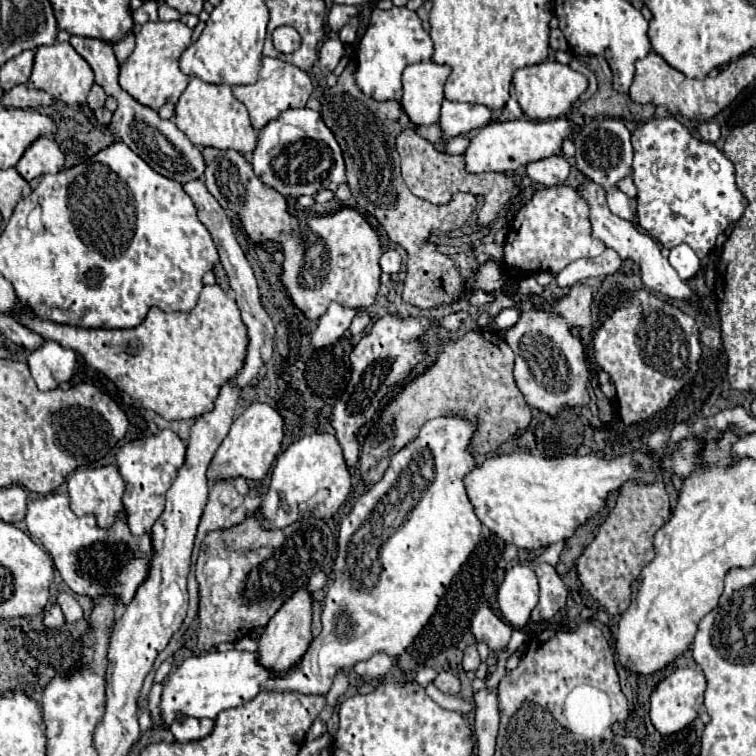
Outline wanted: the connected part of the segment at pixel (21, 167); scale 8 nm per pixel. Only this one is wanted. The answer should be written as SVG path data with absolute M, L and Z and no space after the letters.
M51 137L37 139L17 163L17 171L25 181L31 181L45 173L57 173L63 167L65 167L65 155Z

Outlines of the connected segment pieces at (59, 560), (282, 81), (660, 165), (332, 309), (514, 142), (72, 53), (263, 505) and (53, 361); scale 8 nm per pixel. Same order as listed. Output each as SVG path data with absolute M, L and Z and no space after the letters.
M51 493L29 501L27 505L27 531L39 541L53 557L53 563L75 595L85 595L91 601L99 597L117 597L119 603L129 605L137 587L149 577L153 559L151 533L135 537L129 531L127 511L121 509L111 527L99 527L95 515L75 515L71 511L67 493Z
M263 57L263 65L261 65L257 83L233 87L233 95L247 107L251 125L255 129L261 129L261 127L265 127L265 123L271 123L273 119L277 119L277 115L281 115L281 111L305 107L311 93L313 93L313 83L311 83L309 75L305 71L301 71L299 67L295 67L283 59L275 59L275 57Z
M673 115L651 119L631 131L631 143L635 149L631 179L637 187L637 223L663 247L673 249L681 243L689 245L699 259L703 259L713 247L719 233L731 223L739 221L747 207L747 199L735 185L733 163L711 143L695 139L689 129Z
M331 303L327 313L319 319L319 325L313 333L313 347L327 347L331 343L335 343L351 325L353 317L357 315L355 309L351 307L341 307L341 303Z
M555 119L555 121L509 121L509 123L489 123L471 133L471 141L465 149L465 171L469 173L489 173L501 171L509 173L515 171L531 161L557 155L561 151L563 139L567 139L573 131L573 123L569 119Z
M53 43L39 47L35 51L35 65L27 81L27 87L43 89L67 105L77 105L77 103L85 103L93 83L95 83L93 69L89 67L89 63L85 63L85 59L81 59L81 55L77 55L77 51L69 43Z
M327 433L309 435L289 445L287 451L283 451L277 457L271 473L269 489L261 497L257 515L259 515L261 527L267 531L273 531L279 527L283 529L303 519L307 513L319 519L331 519L345 503L349 491L351 491L351 479L337 439Z
M45 341L39 349L29 353L27 363L37 387L49 391L73 377L75 353L55 341Z

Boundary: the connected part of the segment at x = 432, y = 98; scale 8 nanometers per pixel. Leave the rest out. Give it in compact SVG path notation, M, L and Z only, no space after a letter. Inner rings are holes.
M433 61L413 63L403 71L401 107L415 125L433 125L439 121L443 87L451 73L449 65Z

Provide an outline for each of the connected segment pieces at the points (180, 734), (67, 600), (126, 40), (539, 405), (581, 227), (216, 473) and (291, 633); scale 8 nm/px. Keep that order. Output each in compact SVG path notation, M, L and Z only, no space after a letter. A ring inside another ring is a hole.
M189 717L189 719L181 719L181 723L173 723L171 733L175 735L175 739L179 743L189 743L189 741L197 741L197 739L203 739L205 735L209 735L213 725L215 723L211 719Z
M59 591L55 603L61 607L67 623L77 623L77 621L83 619L83 609L81 609L81 605L77 603L77 599L75 599L71 593Z
M133 33L125 35L121 41L117 41L117 43L113 45L113 49L115 49L115 55L117 55L119 63L123 63L123 61L131 55L133 47L135 47L135 35L133 35Z
M577 283L565 297L555 301L551 311L523 311L519 321L505 333L505 341L515 353L515 381L529 407L557 415L563 407L589 405L587 359L573 329L593 323L593 289L587 283Z
M557 185L539 189L529 203L525 203L507 235L505 265L513 271L563 271L569 263L583 257L597 257L605 251L605 243L593 237L589 227L589 203L571 185Z
M251 403L245 413L241 413L233 425L227 437L223 439L221 447L217 449L209 469L207 479L217 481L233 481L235 477L245 479L265 479L277 453L281 451L283 441L283 417L265 403Z
M299 589L289 601L283 603L283 607L277 611L277 615L273 615L273 619L267 623L263 635L259 637L257 645L257 659L261 663L261 667L269 669L269 671L291 671L293 667L297 667L297 663L301 663L301 655L305 655L305 651L309 649L309 643L313 641L311 635L311 595L305 589Z

